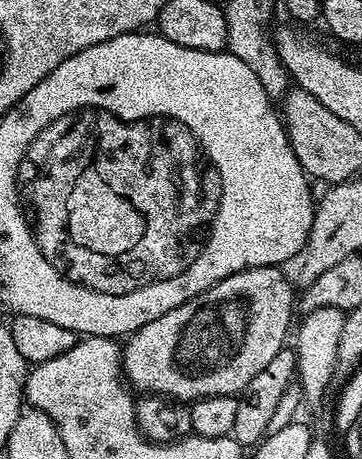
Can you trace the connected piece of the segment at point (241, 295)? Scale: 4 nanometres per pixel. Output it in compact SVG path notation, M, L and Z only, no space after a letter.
M253 267L245 271L237 271L237 275L229 275L229 279L221 279L211 289L201 295L181 303L173 311L161 315L161 319L153 319L153 323L145 323L145 327L126 338L123 350L123 375L126 384L132 390L143 395L170 397L180 403L194 403L203 397L213 395L229 395L242 393L243 388L257 375L257 371L269 364L273 355L281 351L287 344L287 332L292 332L291 304L296 304L297 293L291 290L282 268Z

